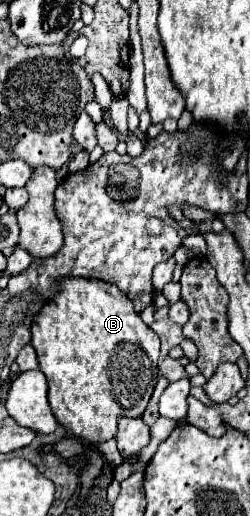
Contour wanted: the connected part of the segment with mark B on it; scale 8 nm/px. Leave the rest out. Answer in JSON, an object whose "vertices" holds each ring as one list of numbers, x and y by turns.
{"vertices":[[86,277,58,279,56,295,32,321,32,345,38,353,40,371,48,377,48,401,64,425,86,443,102,443,116,435,118,415,140,417,158,383,160,337,140,319,132,301,112,283]]}

